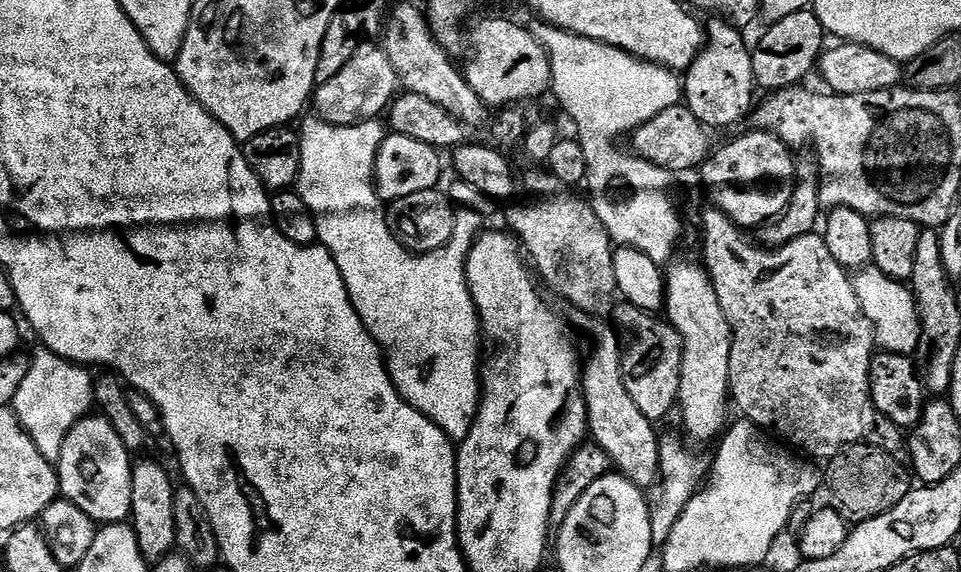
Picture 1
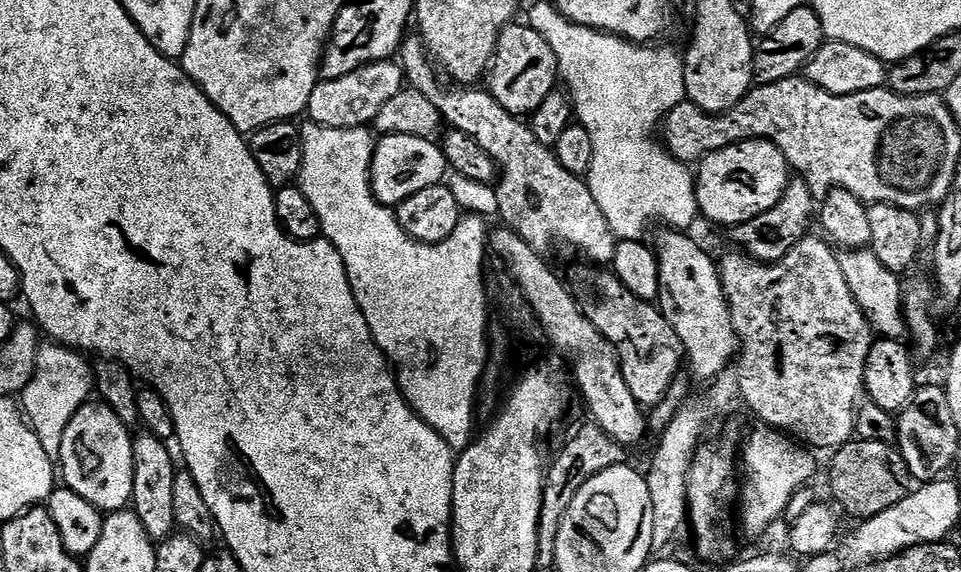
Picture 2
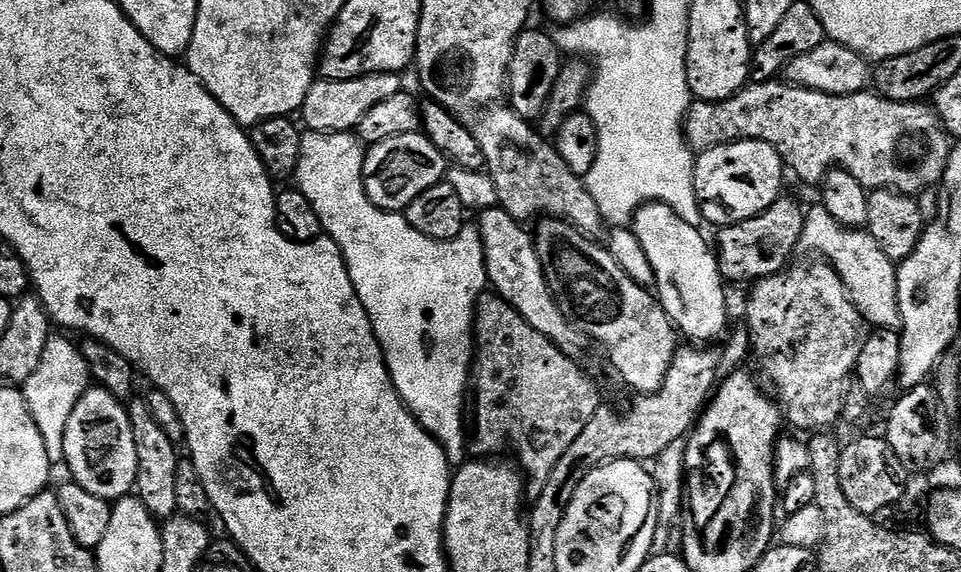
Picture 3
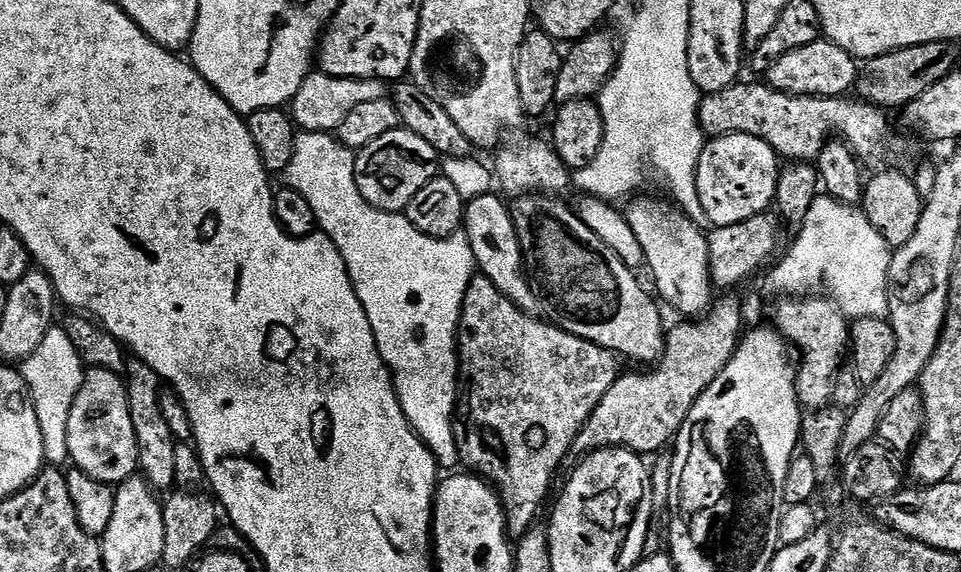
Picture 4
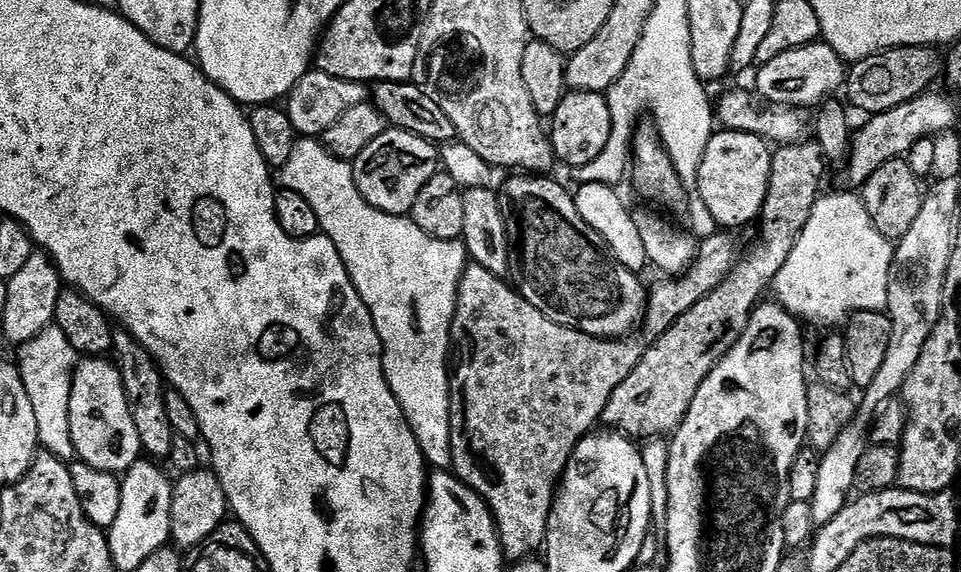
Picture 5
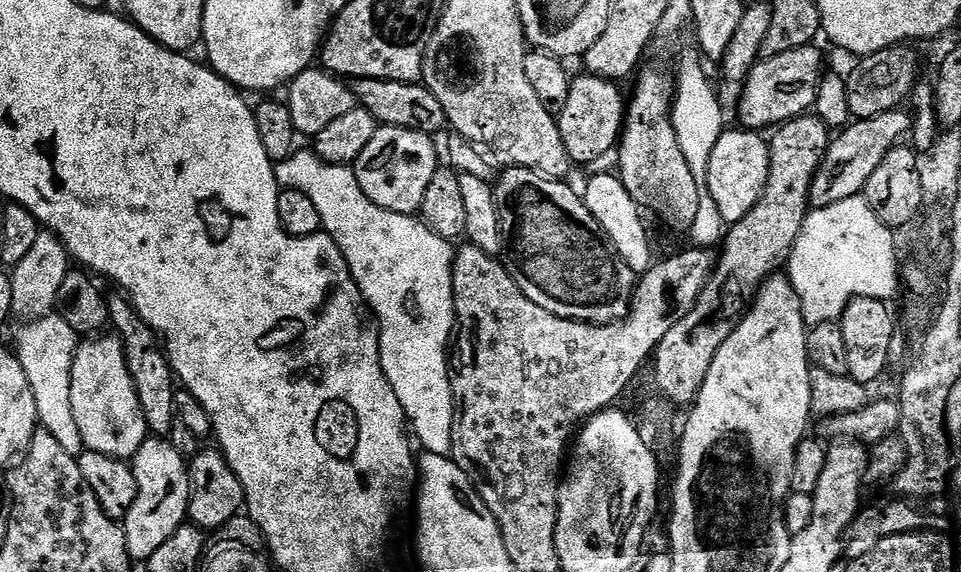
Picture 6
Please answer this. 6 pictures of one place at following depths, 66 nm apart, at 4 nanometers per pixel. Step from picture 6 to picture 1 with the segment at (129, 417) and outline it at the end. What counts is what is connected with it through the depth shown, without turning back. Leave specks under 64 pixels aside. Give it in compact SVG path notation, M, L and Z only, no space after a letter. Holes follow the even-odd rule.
M89 414L72 427L66 442L62 442L58 461L59 495L74 502L74 506L97 525L123 524L132 515L130 478L133 463L128 448L122 438L118 438L118 430L110 426L105 416Z

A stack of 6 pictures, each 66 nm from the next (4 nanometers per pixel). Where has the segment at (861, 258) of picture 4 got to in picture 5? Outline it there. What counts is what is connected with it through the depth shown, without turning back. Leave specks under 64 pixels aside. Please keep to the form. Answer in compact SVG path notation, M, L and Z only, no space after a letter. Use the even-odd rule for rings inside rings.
M836 192L833 196L821 195L810 214L810 222L802 230L786 266L778 270L771 291L776 292L775 303L795 316L797 320L808 324L836 324L847 321L854 312L882 312L888 306L888 283L892 269L893 241L887 240L870 222L863 199L852 192Z

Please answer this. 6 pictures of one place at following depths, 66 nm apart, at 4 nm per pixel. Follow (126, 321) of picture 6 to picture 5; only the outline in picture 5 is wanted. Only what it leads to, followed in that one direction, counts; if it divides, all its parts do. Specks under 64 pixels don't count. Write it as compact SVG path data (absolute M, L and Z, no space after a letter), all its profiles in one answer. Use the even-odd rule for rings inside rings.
M123 330L117 331L114 338L114 363L122 374L122 386L126 390L134 424L138 426L141 449L153 461L167 461L172 455L177 434L170 426L170 414L166 414L166 381L159 364L129 332Z

